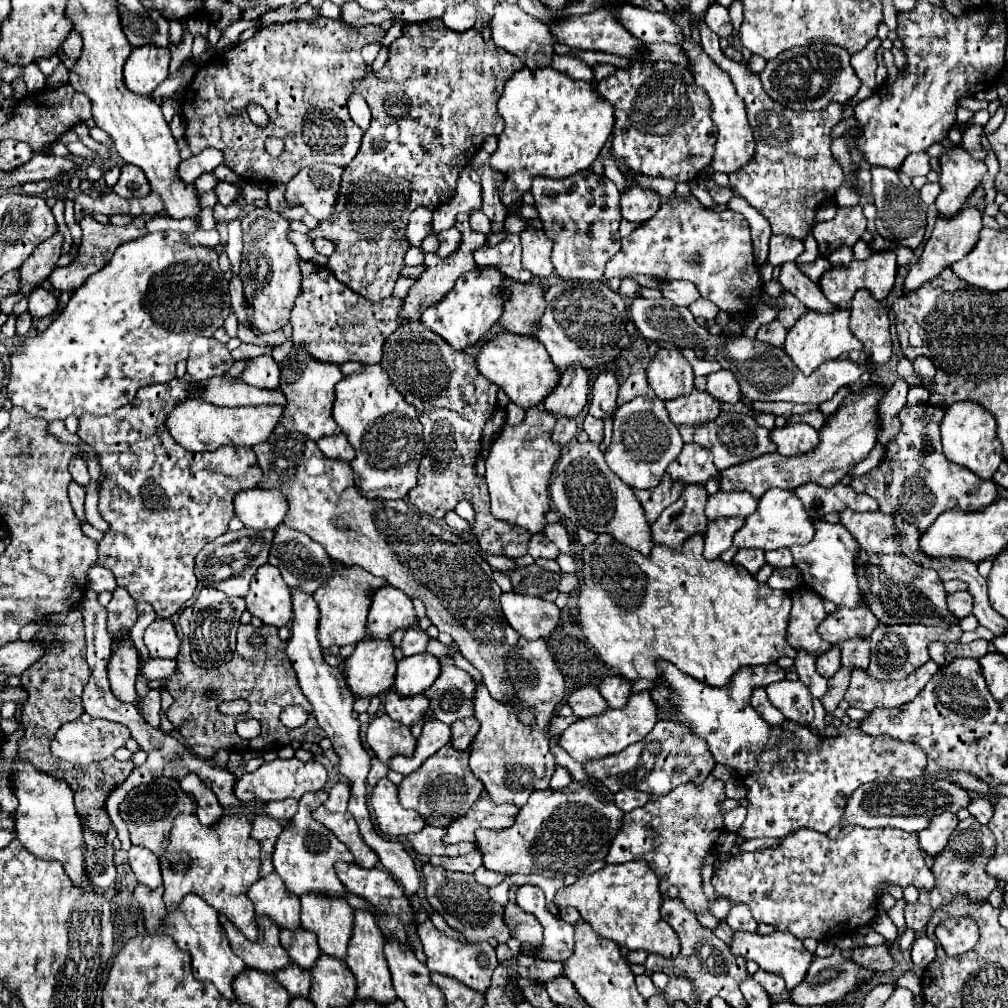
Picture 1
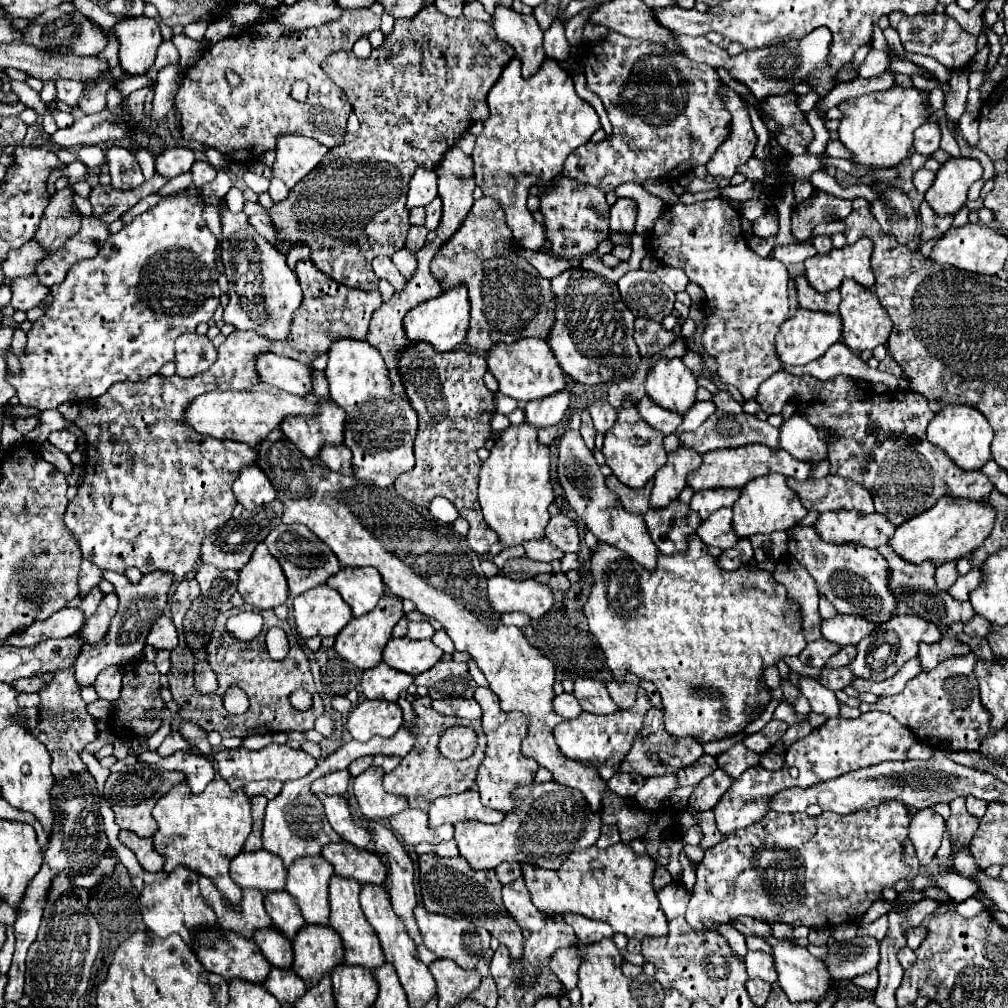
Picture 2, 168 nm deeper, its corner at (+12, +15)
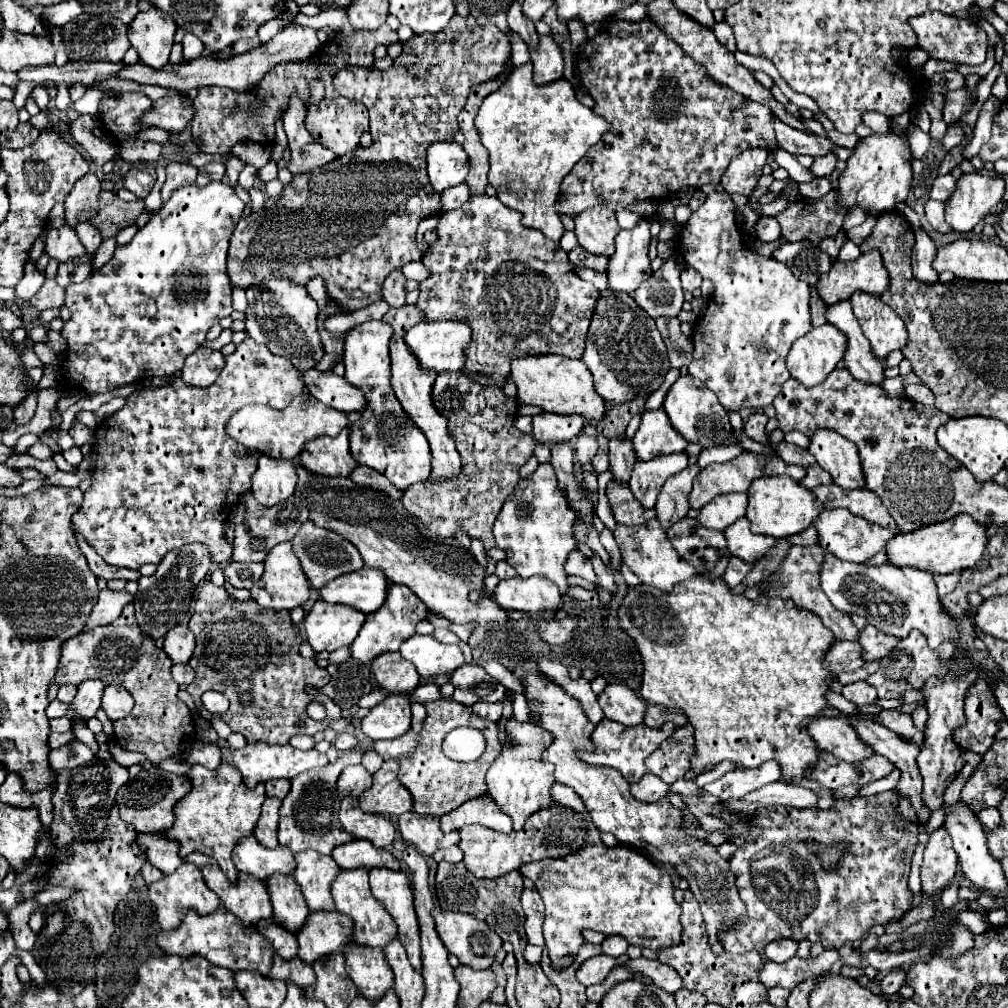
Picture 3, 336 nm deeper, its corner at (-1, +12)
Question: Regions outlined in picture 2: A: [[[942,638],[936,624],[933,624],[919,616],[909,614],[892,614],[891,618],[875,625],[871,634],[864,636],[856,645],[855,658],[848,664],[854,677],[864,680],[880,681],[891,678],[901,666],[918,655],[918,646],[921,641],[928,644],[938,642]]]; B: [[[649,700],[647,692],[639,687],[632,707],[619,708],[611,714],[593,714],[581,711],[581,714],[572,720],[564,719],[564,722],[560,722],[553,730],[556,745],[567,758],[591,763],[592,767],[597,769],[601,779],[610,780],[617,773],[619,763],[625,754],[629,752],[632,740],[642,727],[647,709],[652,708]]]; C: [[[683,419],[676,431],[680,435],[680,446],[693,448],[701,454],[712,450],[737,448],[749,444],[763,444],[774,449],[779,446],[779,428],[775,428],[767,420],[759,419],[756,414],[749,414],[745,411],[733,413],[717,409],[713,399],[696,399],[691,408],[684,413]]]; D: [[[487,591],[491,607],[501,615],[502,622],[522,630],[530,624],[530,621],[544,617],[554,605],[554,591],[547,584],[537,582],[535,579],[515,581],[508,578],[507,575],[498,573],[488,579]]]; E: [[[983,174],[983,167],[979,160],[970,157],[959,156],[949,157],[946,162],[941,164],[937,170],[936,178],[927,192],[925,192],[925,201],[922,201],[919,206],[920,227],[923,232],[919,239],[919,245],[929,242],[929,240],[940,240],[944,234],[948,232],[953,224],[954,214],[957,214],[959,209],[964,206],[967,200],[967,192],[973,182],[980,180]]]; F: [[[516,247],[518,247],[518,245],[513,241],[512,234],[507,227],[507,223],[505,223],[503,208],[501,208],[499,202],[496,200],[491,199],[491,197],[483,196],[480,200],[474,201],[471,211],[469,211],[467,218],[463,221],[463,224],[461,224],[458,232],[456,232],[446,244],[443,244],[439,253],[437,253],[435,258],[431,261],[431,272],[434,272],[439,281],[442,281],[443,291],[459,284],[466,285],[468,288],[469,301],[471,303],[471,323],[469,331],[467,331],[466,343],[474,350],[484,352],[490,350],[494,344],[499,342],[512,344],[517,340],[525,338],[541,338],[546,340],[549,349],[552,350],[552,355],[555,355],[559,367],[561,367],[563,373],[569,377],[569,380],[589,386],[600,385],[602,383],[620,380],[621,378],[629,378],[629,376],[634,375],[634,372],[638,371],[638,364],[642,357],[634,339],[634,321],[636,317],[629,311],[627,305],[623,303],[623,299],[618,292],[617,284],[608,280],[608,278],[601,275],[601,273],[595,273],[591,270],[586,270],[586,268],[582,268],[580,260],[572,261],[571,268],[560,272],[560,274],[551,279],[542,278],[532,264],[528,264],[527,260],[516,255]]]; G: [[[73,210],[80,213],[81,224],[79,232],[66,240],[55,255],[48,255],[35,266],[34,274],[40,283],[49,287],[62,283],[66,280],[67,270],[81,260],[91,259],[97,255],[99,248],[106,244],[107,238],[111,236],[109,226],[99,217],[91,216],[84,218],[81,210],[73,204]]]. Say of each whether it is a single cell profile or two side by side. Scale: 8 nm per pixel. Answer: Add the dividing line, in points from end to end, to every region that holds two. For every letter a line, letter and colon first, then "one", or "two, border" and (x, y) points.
A: one
B: one
C: two, border (716, 409), (697, 427), (684, 431), (680, 435)
D: two, border (501, 615), (509, 612), (522, 612), (530, 620)
E: two, border (925, 200), (939, 215), (952, 215)
F: two, border (550, 279), (549, 287), (554, 301), (552, 311), (553, 323), (547, 332), (546, 339)
G: one

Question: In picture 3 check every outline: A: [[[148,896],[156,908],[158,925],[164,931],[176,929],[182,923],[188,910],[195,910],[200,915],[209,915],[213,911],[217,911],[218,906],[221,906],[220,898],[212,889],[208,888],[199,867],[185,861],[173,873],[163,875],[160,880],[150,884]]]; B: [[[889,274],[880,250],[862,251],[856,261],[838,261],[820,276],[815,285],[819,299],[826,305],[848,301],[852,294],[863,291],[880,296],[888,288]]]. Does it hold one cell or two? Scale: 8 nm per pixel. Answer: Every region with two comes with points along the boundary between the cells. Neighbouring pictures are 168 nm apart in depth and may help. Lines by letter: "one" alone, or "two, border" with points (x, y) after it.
A: one
B: one

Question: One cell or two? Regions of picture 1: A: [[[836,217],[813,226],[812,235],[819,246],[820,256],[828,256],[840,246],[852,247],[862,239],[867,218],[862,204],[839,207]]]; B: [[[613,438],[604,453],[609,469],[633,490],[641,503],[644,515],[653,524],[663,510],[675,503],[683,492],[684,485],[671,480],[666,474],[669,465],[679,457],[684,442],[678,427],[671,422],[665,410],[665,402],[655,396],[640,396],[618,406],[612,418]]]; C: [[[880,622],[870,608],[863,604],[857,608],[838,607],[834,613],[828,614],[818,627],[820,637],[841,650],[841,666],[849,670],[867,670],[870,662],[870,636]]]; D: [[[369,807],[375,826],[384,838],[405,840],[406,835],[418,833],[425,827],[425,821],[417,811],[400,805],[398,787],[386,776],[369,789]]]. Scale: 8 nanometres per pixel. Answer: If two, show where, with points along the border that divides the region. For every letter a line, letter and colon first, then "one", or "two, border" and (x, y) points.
A: one
B: two, border (665, 474), (652, 489), (635, 488), (633, 490)
C: two, border (869, 639), (851, 638), (841, 642), (838, 646)
D: one

